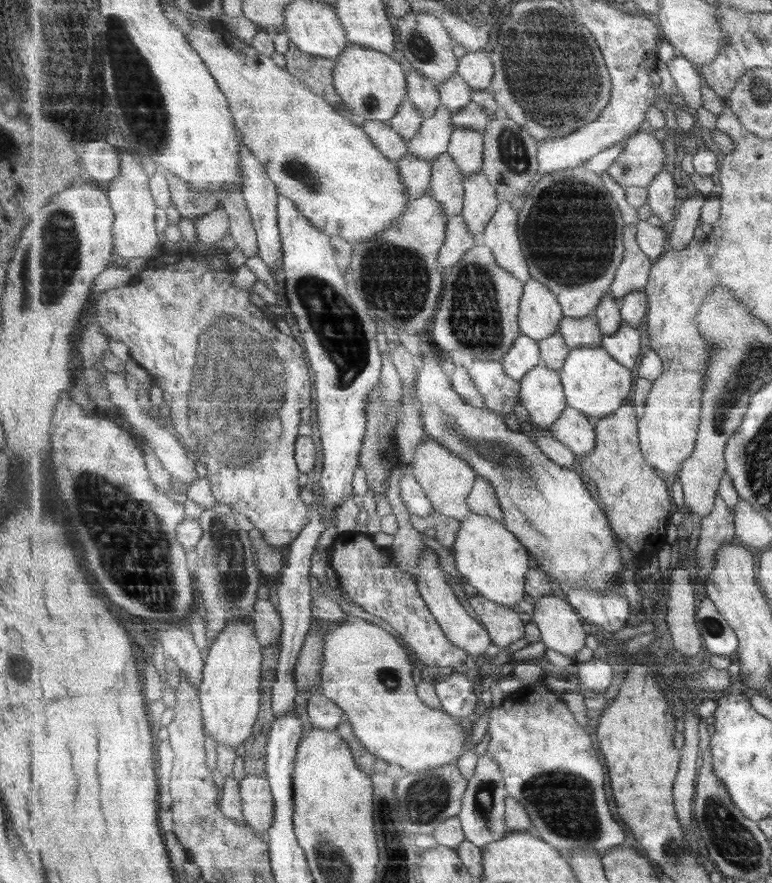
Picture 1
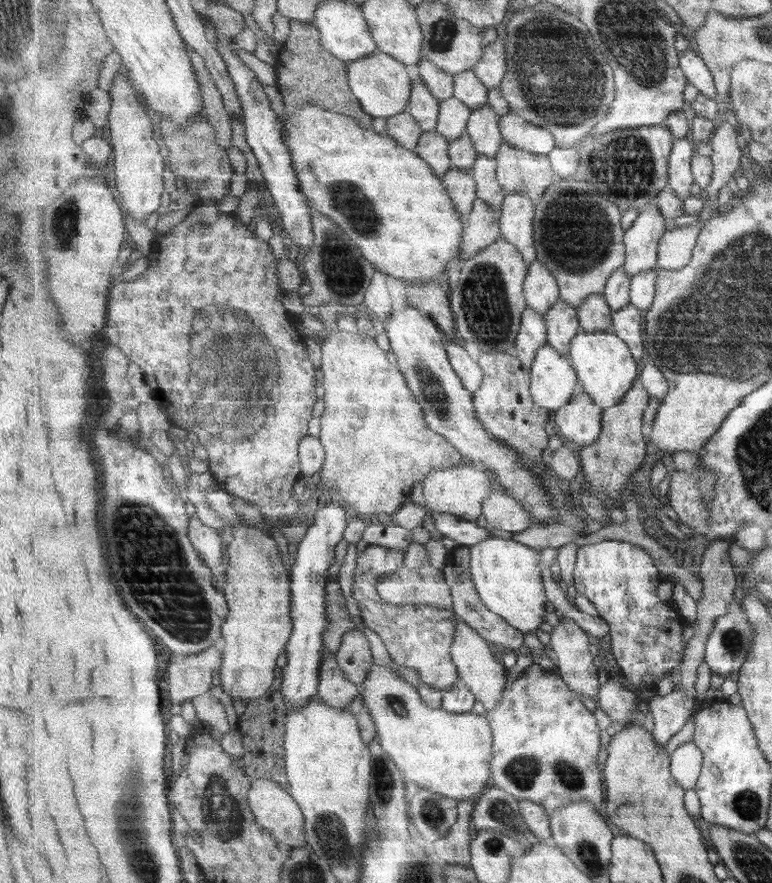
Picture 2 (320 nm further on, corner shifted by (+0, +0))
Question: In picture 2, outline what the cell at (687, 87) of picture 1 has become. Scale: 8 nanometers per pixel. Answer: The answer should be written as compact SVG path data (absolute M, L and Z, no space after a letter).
M688 48L680 55L680 65L691 84L697 85L708 98L716 99L718 92L713 73L701 55Z

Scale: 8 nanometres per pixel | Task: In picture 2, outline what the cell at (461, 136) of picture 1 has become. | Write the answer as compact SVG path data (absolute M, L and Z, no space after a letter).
M488 106L472 112L468 120L467 133L472 138L479 156L496 158L504 141L500 120L501 117Z

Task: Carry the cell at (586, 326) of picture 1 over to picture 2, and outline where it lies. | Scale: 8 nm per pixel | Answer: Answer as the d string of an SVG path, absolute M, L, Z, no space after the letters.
M604 294L589 295L578 309L581 331L613 333L613 309Z

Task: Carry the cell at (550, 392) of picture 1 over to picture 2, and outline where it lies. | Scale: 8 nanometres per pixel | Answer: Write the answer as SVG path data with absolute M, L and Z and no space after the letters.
M543 345L531 369L534 401L537 406L549 409L553 415L568 405L580 389L578 374L571 358L561 354L554 346Z

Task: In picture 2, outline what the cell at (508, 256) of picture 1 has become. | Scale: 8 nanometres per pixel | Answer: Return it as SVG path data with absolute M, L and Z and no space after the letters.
M522 194L507 195L501 211L501 237L517 246L521 256L530 265L538 259L534 238L535 201Z

